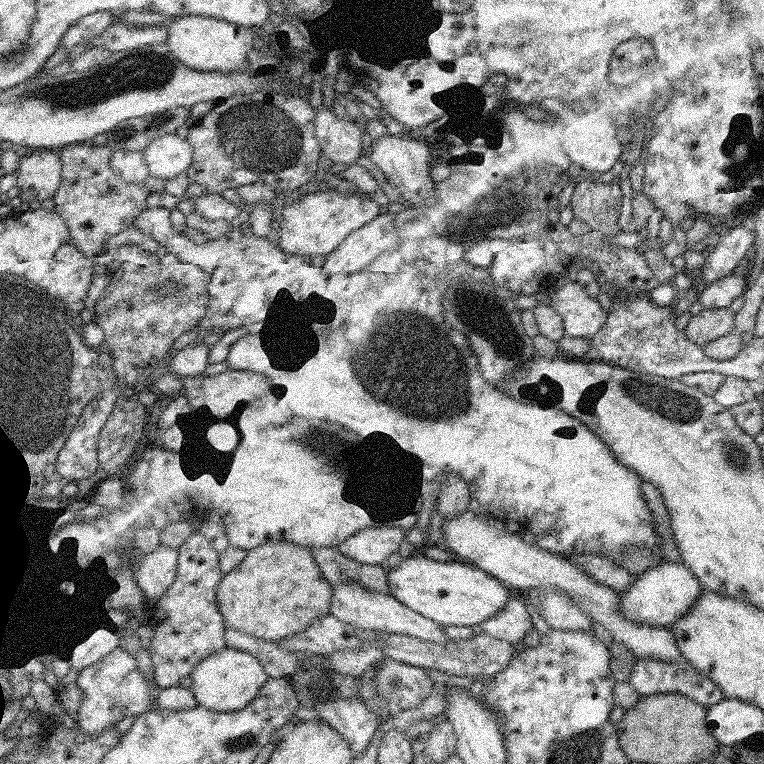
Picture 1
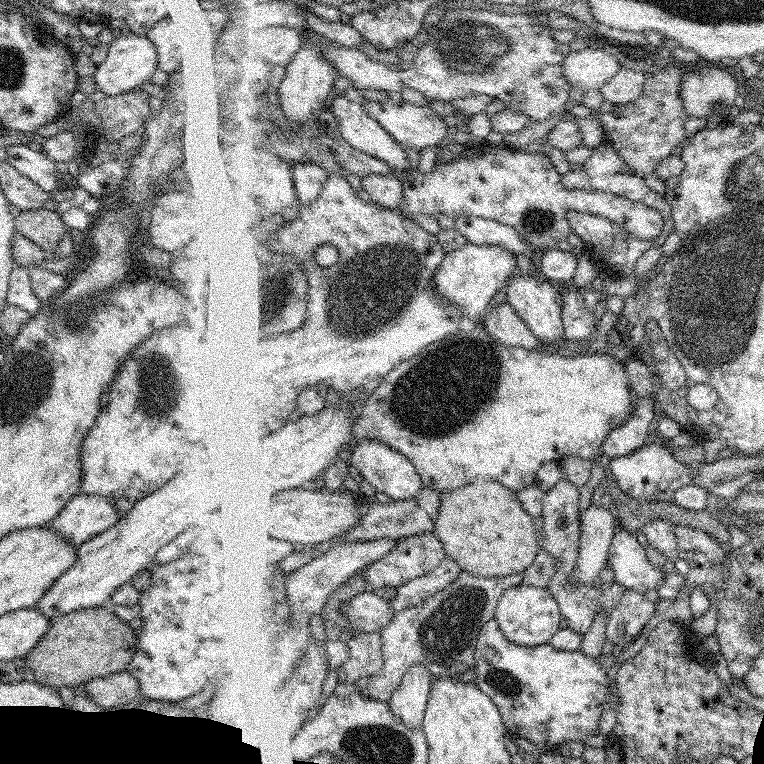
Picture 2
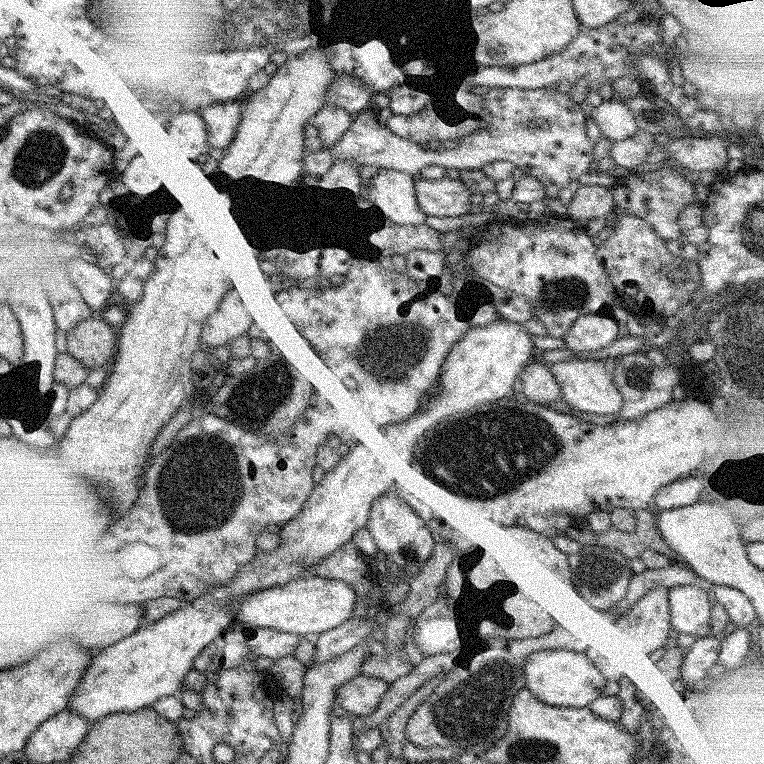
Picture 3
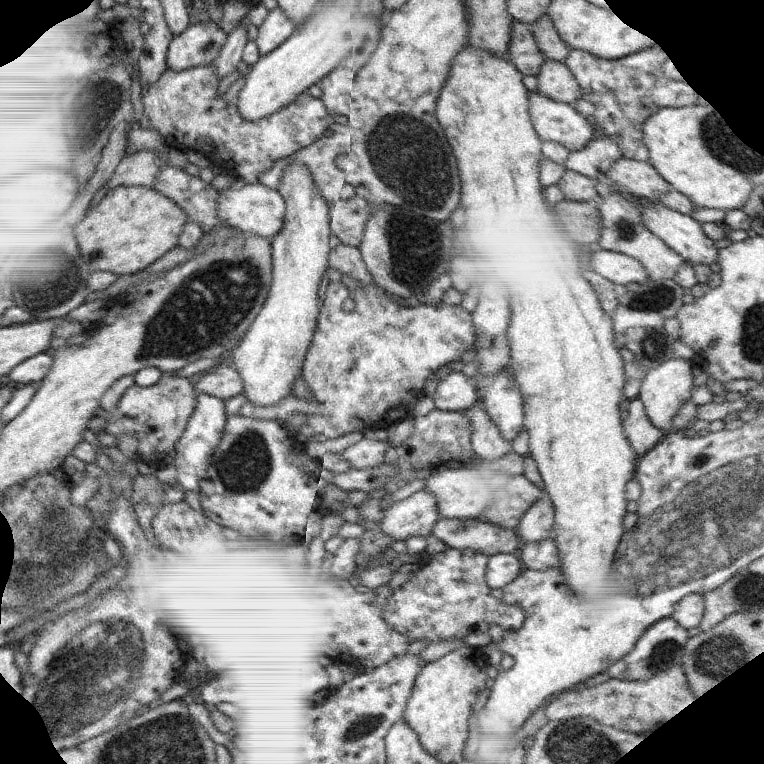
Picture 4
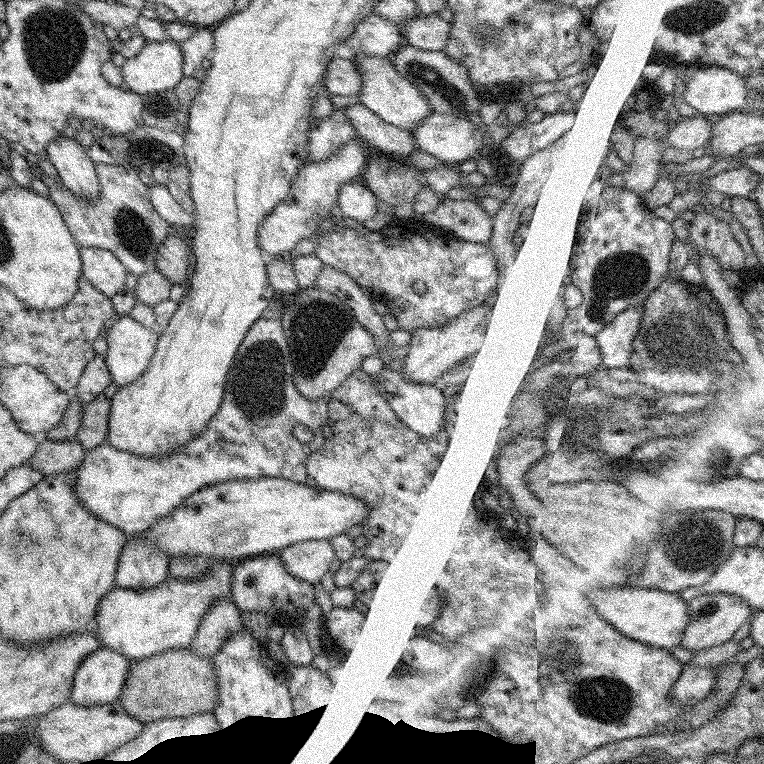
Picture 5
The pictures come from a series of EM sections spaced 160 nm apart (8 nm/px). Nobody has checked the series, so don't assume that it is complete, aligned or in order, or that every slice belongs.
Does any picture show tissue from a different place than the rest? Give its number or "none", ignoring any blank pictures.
none

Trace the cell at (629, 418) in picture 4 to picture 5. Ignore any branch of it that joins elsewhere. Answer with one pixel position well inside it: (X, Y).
(201, 44)

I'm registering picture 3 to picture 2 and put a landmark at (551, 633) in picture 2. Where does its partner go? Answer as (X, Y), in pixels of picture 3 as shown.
(601, 699)

